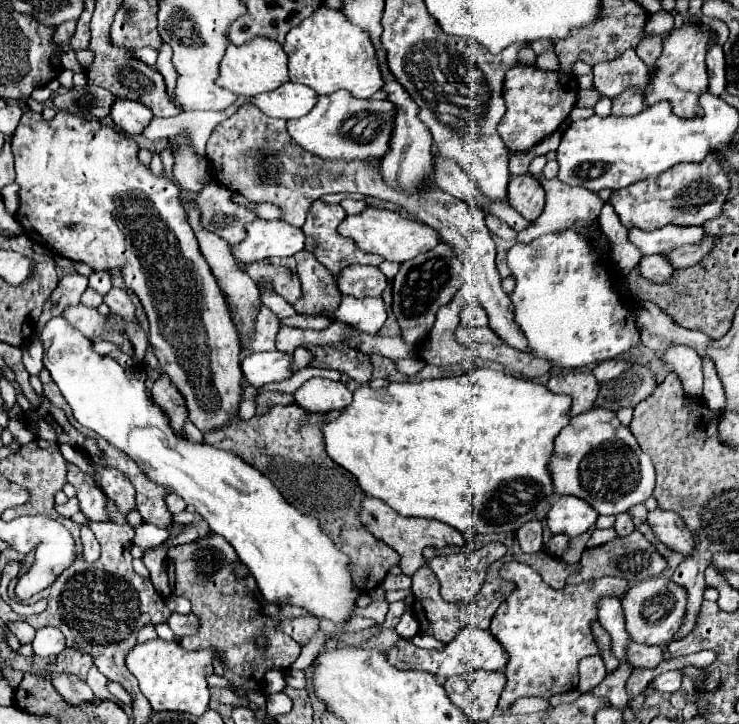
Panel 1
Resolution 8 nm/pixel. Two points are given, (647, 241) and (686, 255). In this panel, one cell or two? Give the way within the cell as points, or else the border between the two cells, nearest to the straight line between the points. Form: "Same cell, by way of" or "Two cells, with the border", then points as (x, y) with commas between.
Two cells, with the border (662, 253), (665, 253), (669, 250), (674, 250), (675, 248), (684, 245), (701, 245), (701, 242), (704, 242), (704, 239), (708, 237), (708, 235)

